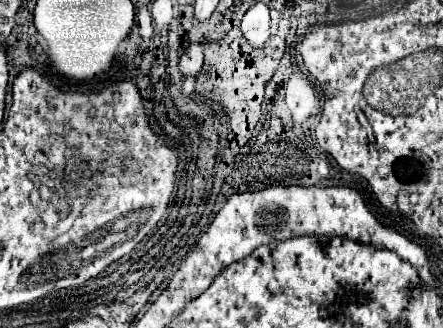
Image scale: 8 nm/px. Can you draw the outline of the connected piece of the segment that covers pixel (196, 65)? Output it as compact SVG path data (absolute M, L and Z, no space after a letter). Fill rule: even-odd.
M190 43L188 49L180 57L182 75L184 77L196 77L202 69L202 61L204 61L204 53L202 53L200 43Z

